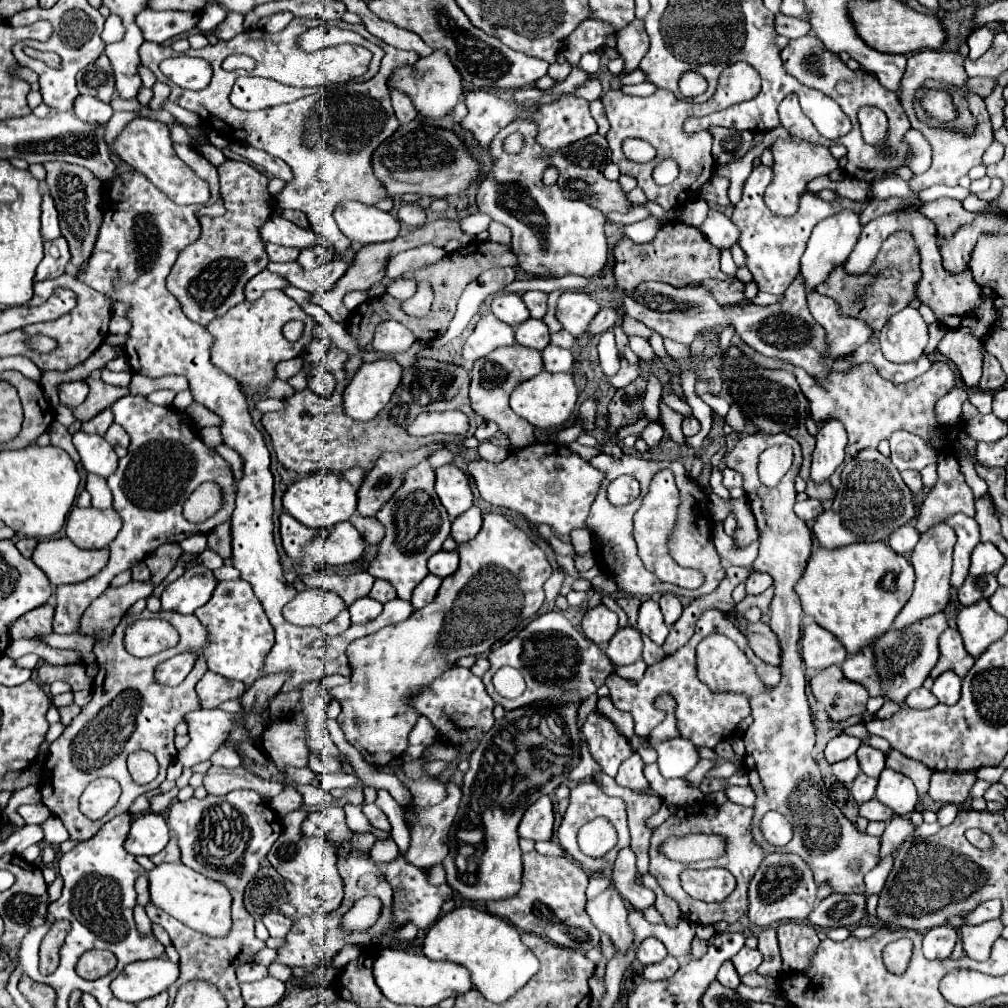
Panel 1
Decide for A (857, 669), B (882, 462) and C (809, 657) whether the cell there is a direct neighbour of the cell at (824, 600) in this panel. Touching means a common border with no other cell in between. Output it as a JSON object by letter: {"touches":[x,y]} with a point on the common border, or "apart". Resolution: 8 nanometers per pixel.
{"A":{"touches":[861,650]},"B":{"touches":[852,543]},"C":{"touches":[831,633]}}

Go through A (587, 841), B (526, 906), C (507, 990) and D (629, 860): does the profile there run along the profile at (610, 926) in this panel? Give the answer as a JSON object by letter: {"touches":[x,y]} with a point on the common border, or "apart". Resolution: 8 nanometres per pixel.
{"A":"apart","B":{"touches":[590,918]},"C":"apart","D":{"touches":[619,894]}}

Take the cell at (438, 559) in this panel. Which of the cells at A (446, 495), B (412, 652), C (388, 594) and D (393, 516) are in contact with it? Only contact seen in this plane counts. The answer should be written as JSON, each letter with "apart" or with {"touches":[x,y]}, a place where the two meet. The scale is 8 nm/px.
{"A":"apart","B":{"touches":[457,566]},"C":"apart","D":{"touches":[429,558]}}

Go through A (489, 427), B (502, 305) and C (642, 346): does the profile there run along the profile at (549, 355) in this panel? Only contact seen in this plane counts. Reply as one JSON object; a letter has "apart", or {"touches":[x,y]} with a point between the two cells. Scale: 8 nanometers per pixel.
{"A":"apart","B":"apart","C":"apart"}

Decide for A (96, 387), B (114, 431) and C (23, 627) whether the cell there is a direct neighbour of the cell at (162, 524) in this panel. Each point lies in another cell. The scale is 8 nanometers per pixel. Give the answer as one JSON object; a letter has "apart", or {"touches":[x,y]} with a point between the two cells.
{"A":{"touches":[118,399]},"B":{"touches":[125,431]},"C":{"touches":[53,615]}}

